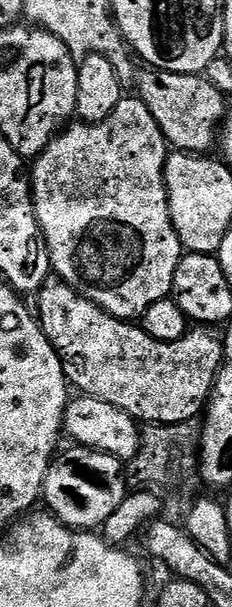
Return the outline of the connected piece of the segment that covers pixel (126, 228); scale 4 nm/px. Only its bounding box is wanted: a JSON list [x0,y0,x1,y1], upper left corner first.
[30,97,182,320]

